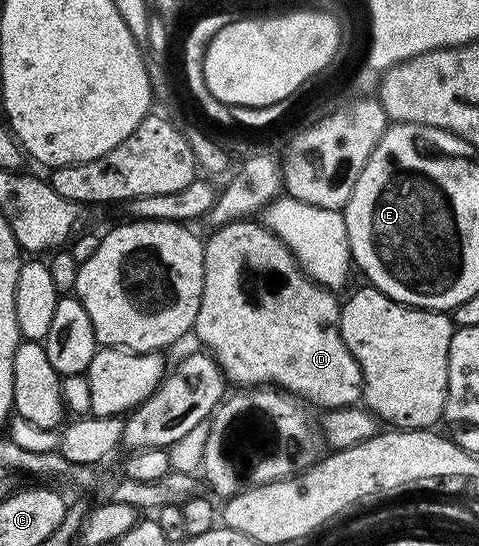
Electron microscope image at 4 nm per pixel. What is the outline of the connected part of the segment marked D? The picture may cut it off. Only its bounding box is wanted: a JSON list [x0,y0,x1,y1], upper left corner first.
[194,219,364,410]

